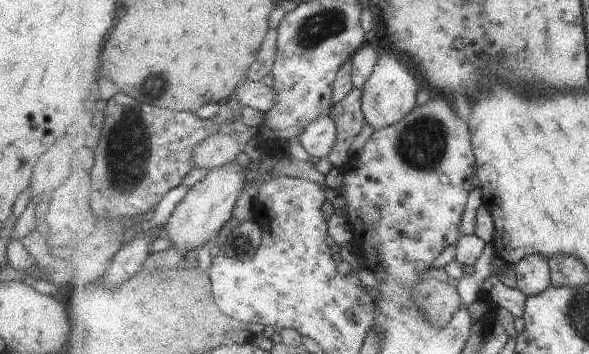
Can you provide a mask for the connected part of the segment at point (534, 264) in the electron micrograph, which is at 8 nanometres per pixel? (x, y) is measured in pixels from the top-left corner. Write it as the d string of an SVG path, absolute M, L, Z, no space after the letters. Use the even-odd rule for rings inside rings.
M533 254L523 258L513 267L517 288L529 296L538 296L552 285L549 262L542 256Z

